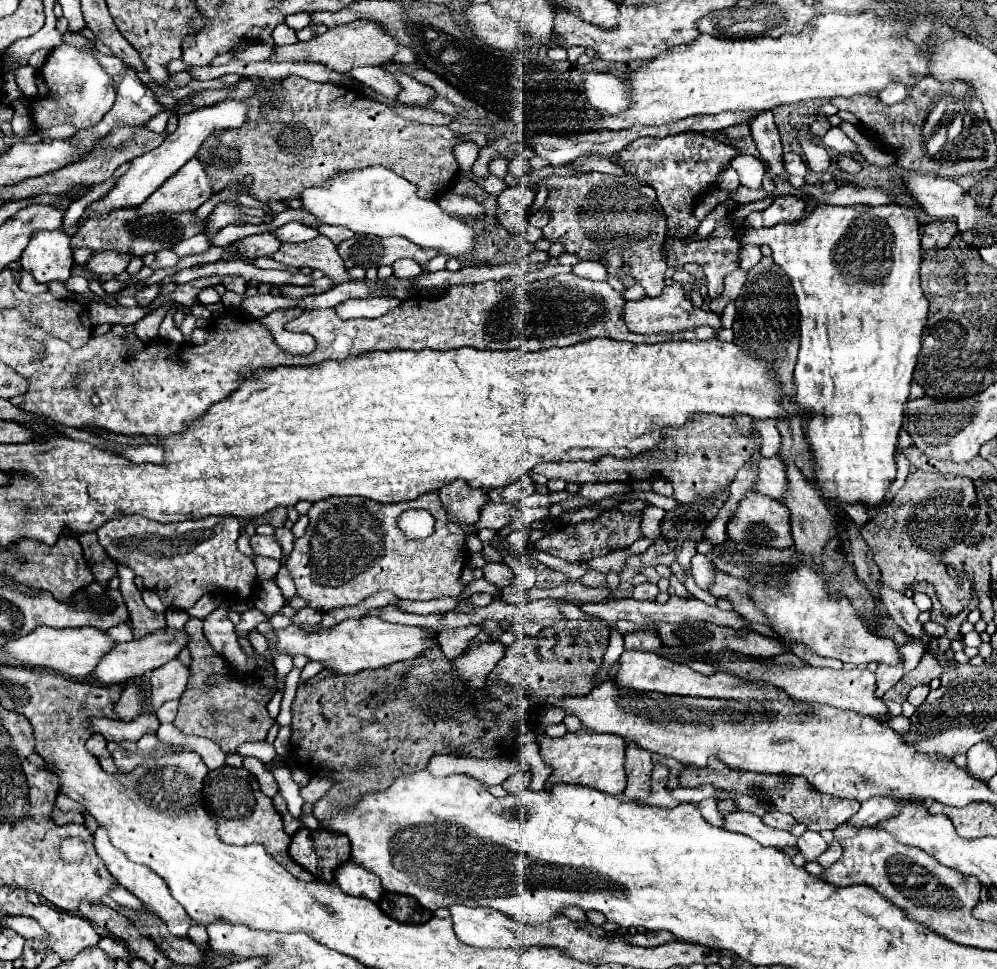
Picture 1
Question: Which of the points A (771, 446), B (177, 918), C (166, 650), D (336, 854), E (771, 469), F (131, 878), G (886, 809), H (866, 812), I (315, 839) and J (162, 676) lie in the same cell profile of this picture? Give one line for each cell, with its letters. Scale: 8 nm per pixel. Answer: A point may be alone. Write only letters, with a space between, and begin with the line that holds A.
A
B F
C
D I
E
G H
J

